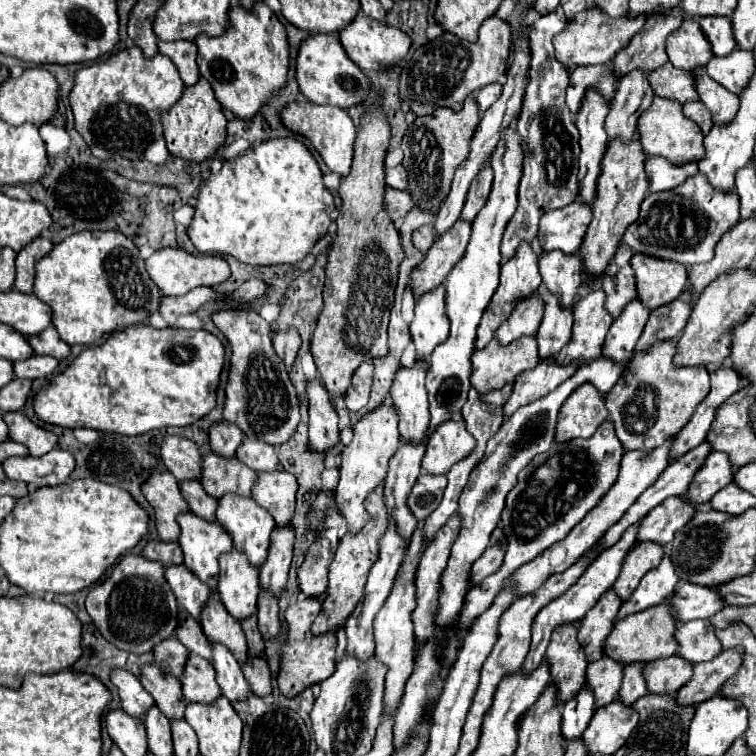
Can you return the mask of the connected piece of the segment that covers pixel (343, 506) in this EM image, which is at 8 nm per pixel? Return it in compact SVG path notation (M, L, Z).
M380 405L354 425L354 439L350 445L342 449L340 481L334 497L340 515L348 523L348 533L354 535L354 531L360 531L368 521L364 499L384 481L388 471L388 461L396 453L396 449L398 449L398 415L390 407Z

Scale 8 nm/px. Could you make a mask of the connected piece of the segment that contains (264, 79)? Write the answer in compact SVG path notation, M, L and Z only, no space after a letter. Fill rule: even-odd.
M254 3L254 11L246 11L246 7L232 5L228 19L230 19L230 27L224 31L224 35L220 37L198 35L198 39L194 39L198 47L196 63L198 63L200 75L212 85L220 105L240 119L252 119L260 111L260 107L266 103L266 99L272 97L286 83L288 39L286 39L284 25L278 21L274 11L266 3Z

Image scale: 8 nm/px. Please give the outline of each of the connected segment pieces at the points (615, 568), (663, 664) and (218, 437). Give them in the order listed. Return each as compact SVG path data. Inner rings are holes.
M638 525L628 527L628 529L624 531L622 539L620 539L616 545L608 547L606 551L602 551L602 555L598 555L598 559L596 559L594 563L590 563L590 567L588 567L588 569L582 573L582 577L574 583L574 587L570 587L564 595L560 595L558 599L554 599L552 603L548 603L548 605L536 615L534 625L532 625L532 645L530 645L530 651L528 651L528 655L526 655L526 663L522 665L522 671L524 671L524 673L530 673L530 671L538 669L538 665L540 665L542 659L544 659L544 651L546 651L546 647L548 647L548 643L550 643L550 635L552 635L552 631L554 631L556 627L566 625L566 623L578 623L578 621L586 615L586 611L590 611L590 609L596 605L596 601L600 599L600 595L606 593L606 591L612 587L612 583L616 581L616 577L618 577L618 573L620 573L620 569L622 569L624 557L628 555L628 551L630 551L630 549L634 547L634 543L636 543L636 533L638 533Z
M672 655L644 665L644 681L650 693L676 695L682 685L692 677L692 663Z
M220 419L210 425L208 437L210 437L210 449L214 453L230 459L230 457L236 457L236 449L242 443L244 435L242 435L242 431L238 431L238 427Z

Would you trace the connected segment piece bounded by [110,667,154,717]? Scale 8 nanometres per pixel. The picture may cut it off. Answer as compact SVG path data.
M114 667L110 673L110 681L116 685L118 695L120 695L120 705L124 707L128 715L142 717L148 711L148 707L154 705L154 699L142 687L138 677L132 675L130 671Z

